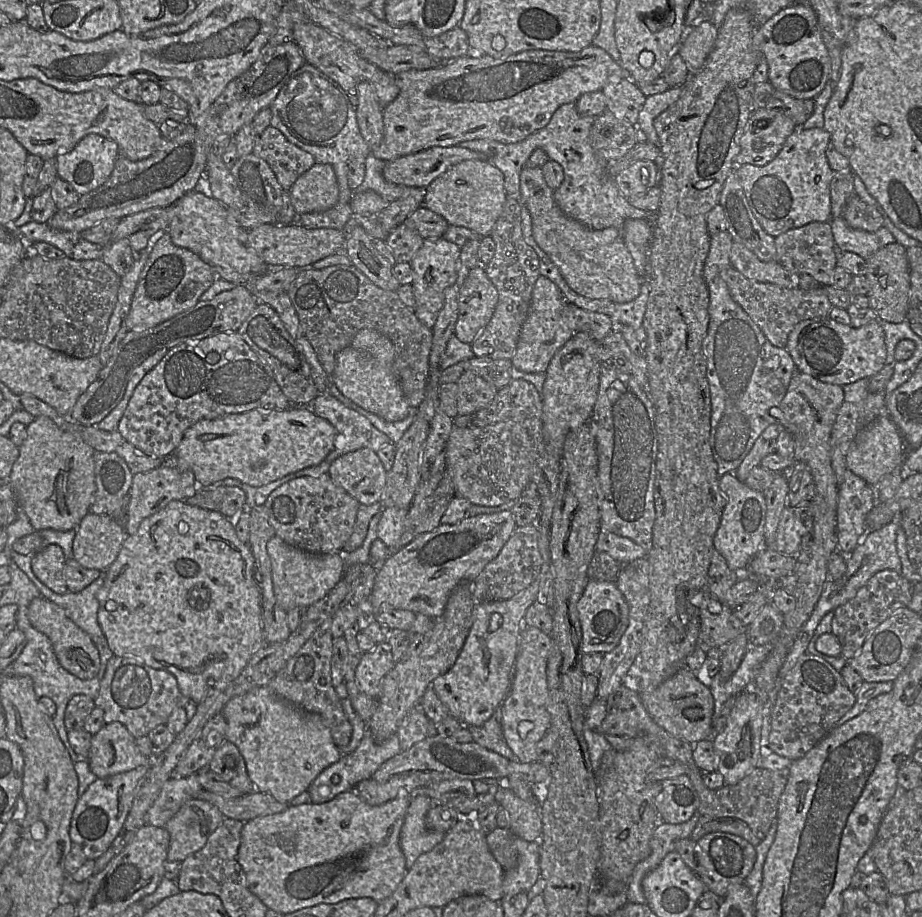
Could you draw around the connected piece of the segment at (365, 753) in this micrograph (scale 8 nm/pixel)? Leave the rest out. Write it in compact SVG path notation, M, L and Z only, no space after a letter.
M365 734L359 746L351 753L342 754L338 762L325 768L310 784L307 791L311 803L322 804L334 797L353 789L357 783L364 779L371 779L376 770L388 759L401 752L397 734L391 735L383 742L375 742L369 734Z

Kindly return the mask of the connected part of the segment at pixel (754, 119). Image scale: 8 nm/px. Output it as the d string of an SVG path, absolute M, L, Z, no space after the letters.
M753 109L740 140L741 150L733 159L733 169L743 164L759 167L768 164L798 127L781 111Z

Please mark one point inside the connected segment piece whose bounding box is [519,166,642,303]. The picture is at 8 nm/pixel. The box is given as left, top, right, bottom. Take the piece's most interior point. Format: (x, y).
(596, 264)

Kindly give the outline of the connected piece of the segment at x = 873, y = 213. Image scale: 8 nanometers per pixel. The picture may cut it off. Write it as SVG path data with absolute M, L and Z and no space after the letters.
M855 192L847 199L841 218L849 227L871 233L883 227L884 223L882 214Z

